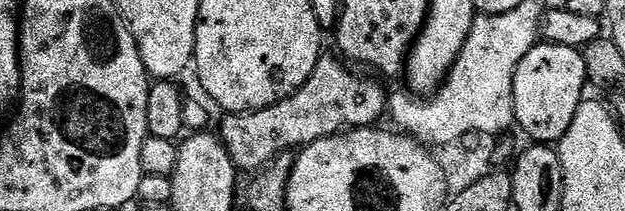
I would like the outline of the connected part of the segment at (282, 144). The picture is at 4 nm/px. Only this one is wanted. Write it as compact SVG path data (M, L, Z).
M320 57L318 64L313 68L310 80L299 90L295 90L287 98L282 98L264 110L254 110L252 114L227 114L224 122L217 127L217 133L223 140L223 147L229 152L236 171L251 170L258 172L268 162L278 158L280 154L298 152L304 146L309 146L319 140L325 140L334 134L341 134L349 130L362 130L376 125L379 117L386 115L389 110L389 94L383 91L376 79L362 78L350 65L344 64L338 57Z

